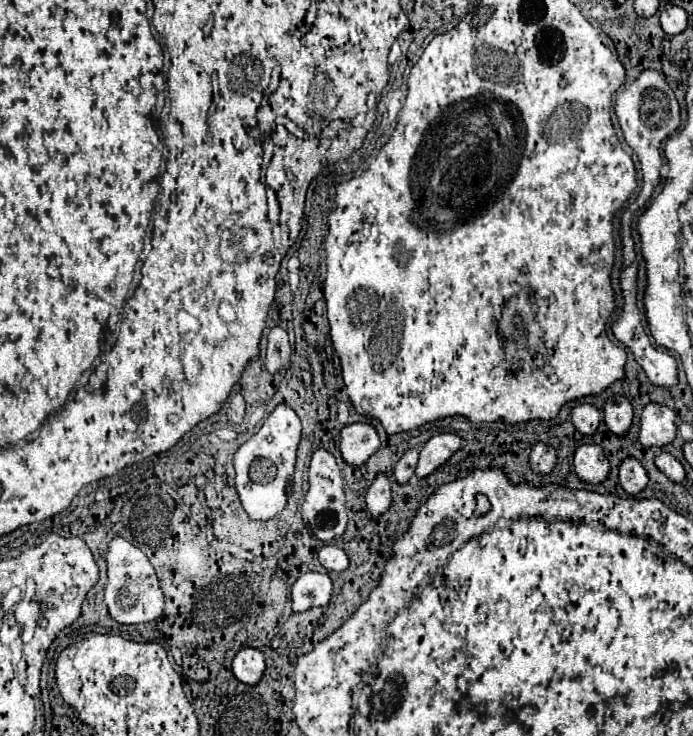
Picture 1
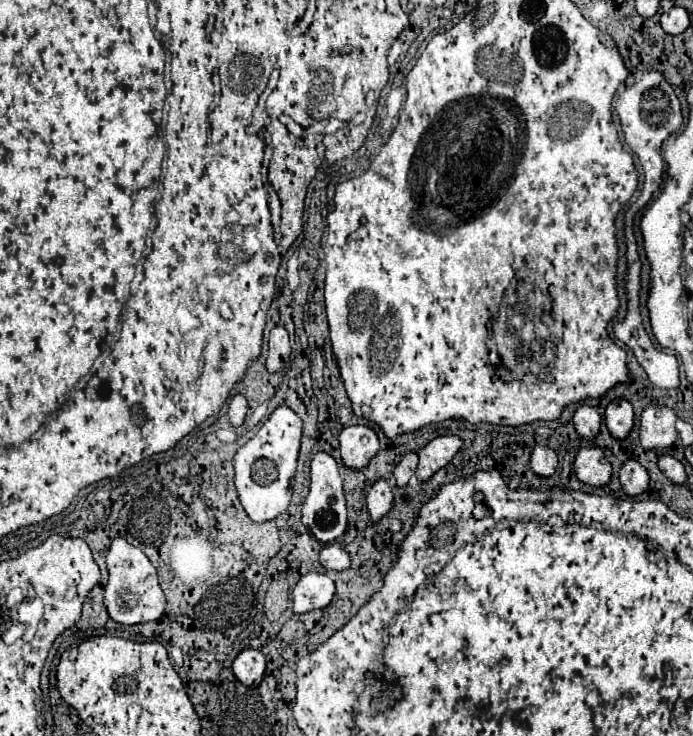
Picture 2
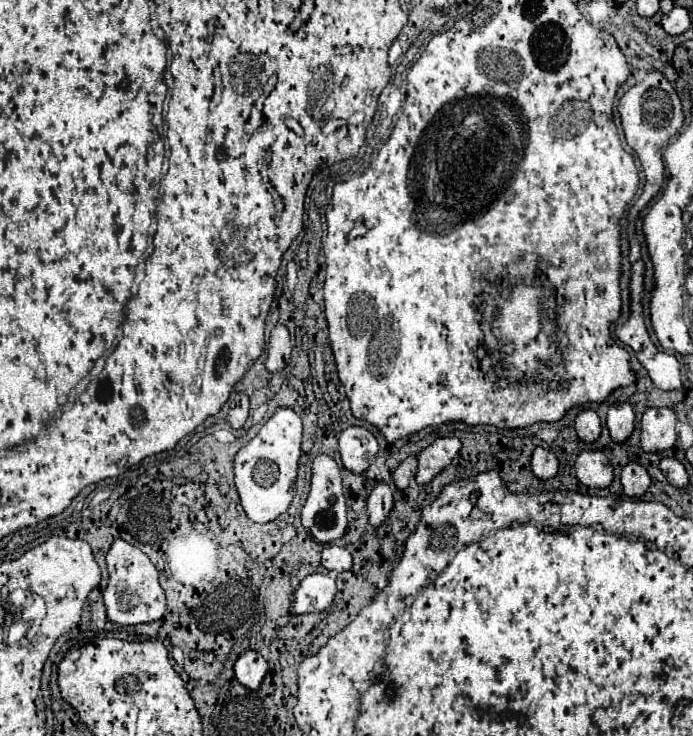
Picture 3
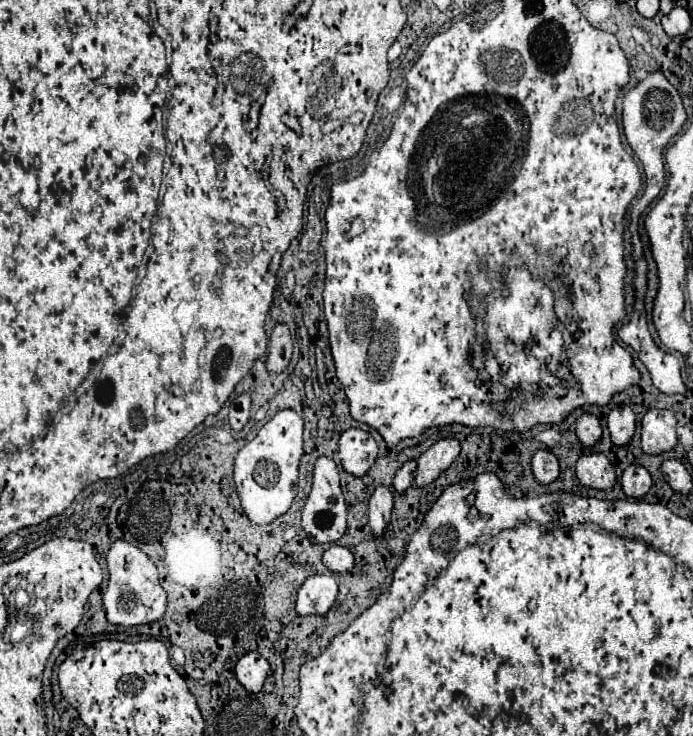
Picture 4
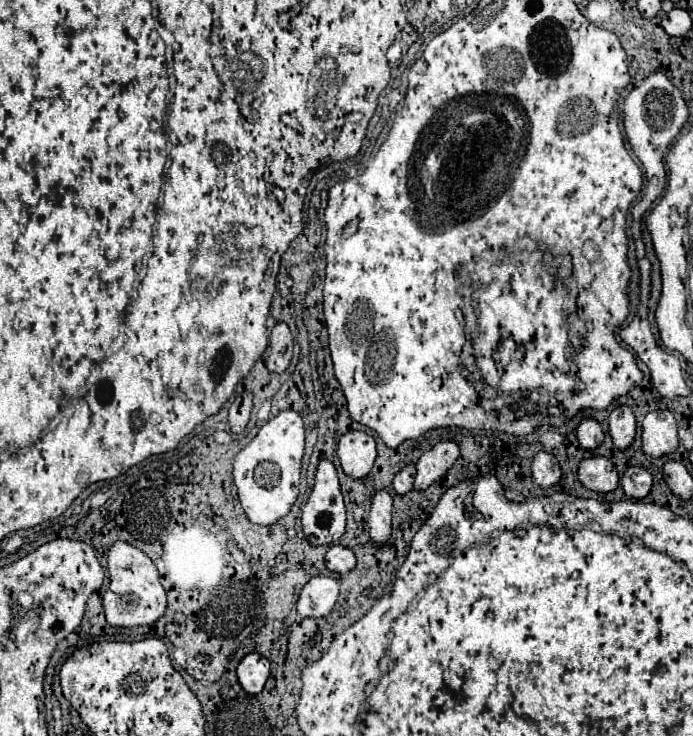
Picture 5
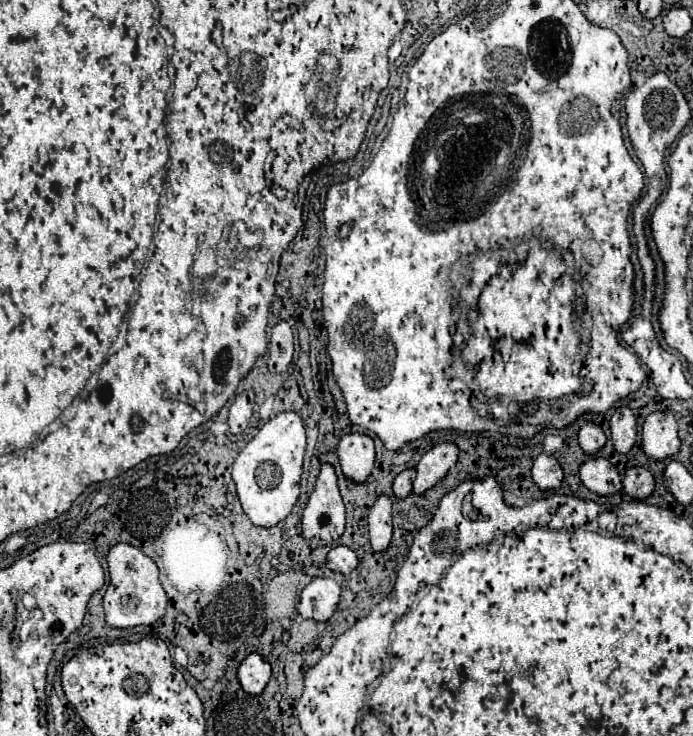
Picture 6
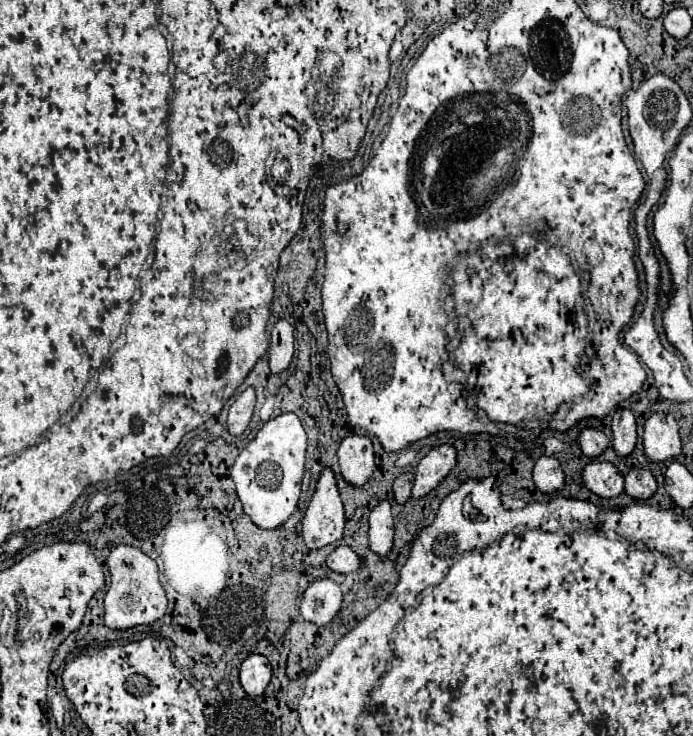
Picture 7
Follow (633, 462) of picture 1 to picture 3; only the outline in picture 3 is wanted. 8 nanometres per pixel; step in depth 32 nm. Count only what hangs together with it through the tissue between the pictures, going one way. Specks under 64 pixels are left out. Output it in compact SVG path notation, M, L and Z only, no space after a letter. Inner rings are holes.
M628 462L622 468L620 482L622 482L622 488L624 488L626 496L632 496L632 498L634 496L642 496L650 486L650 474L646 472L646 468L642 464Z

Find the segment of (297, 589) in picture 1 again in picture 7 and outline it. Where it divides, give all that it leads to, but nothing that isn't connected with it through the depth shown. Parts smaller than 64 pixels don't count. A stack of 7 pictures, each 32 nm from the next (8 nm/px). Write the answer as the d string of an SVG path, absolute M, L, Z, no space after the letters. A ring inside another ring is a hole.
M330 578L314 580L302 594L300 614L304 620L310 620L318 626L326 626L340 610L342 590Z

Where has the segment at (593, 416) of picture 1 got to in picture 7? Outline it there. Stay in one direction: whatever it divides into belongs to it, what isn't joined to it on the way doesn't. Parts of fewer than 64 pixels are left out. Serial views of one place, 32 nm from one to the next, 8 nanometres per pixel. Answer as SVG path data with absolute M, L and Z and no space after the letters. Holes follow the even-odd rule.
M586 426L586 428L580 432L578 442L580 442L582 452L584 452L586 456L590 456L590 458L602 454L604 448L608 446L608 438L606 438L606 434L604 434L602 430L598 430L598 428L590 428L590 426Z

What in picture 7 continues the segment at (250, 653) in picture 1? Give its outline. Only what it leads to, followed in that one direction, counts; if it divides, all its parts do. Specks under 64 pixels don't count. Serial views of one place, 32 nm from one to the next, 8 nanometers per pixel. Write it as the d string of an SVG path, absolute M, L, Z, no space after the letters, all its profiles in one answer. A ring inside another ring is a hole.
M250 654L240 666L240 682L246 694L252 694L252 696L262 694L270 678L272 678L272 668L268 658L262 654Z

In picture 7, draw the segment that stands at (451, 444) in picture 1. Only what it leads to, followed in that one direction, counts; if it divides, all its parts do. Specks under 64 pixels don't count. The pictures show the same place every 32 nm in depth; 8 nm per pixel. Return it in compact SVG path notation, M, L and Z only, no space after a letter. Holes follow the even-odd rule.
M442 444L432 448L416 466L416 480L412 488L412 496L426 496L432 488L436 488L446 474L456 464L456 448L450 444Z

